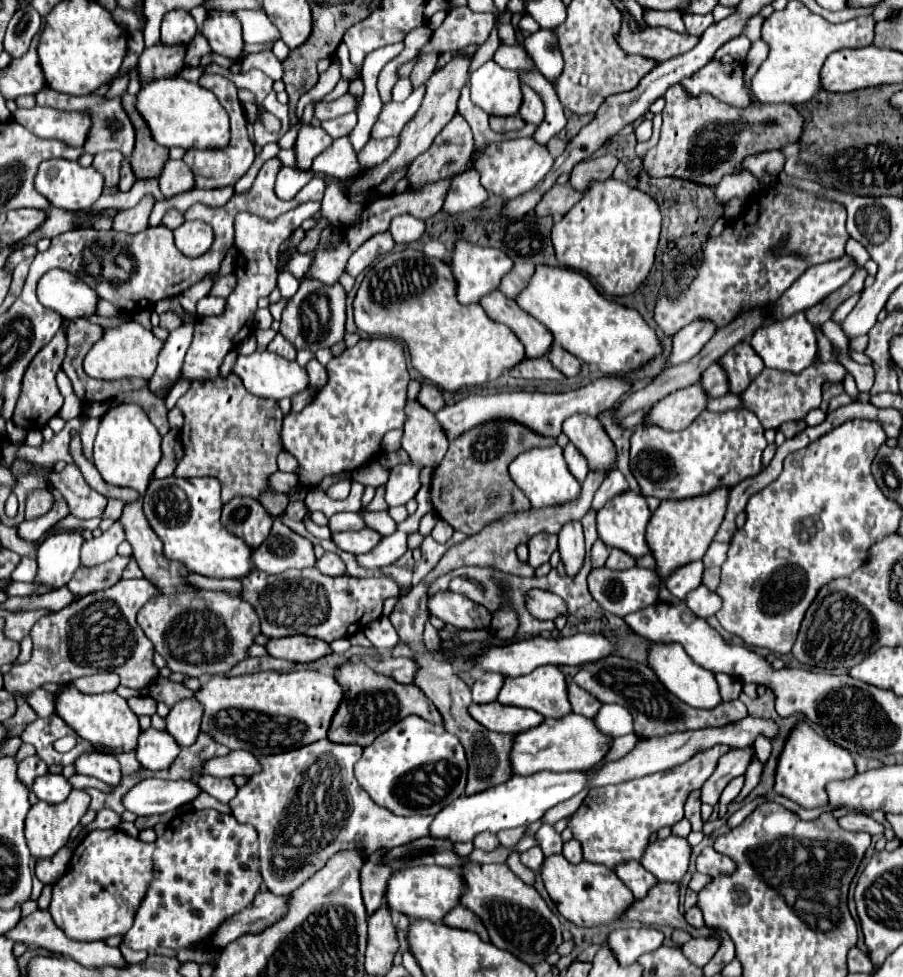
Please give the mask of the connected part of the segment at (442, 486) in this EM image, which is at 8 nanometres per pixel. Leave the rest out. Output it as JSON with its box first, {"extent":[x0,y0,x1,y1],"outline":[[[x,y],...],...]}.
{"extent":[432,423,556,535],"outline":[[[486,423],[482,427],[470,429],[450,443],[444,461],[436,467],[432,475],[432,505],[440,519],[450,523],[456,531],[466,535],[476,535],[492,519],[502,519],[512,511],[530,511],[526,495],[512,483],[508,475],[508,465],[524,451],[532,447],[552,447],[556,439],[536,435],[534,431],[520,427],[516,423]]]}

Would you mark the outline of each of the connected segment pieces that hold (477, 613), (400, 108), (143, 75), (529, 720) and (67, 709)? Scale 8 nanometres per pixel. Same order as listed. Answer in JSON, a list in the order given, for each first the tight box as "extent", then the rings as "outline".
[{"extent":[428,591,492,631],"outline":[[[440,591],[428,599],[428,609],[432,615],[440,617],[444,623],[454,625],[458,629],[484,629],[490,631],[492,613],[476,605],[464,595],[452,591]]]},{"extent":[370,87,424,139],"outline":[[[424,87],[420,89],[414,89],[412,95],[402,101],[402,103],[386,103],[382,105],[382,111],[380,111],[380,117],[378,121],[374,123],[372,127],[372,133],[370,137],[372,139],[388,139],[392,135],[398,135],[402,131],[402,127],[412,119],[412,115],[418,111],[420,103],[422,103],[422,97],[424,97]]]},{"extent":[138,43,184,85],"outline":[[[162,43],[144,49],[138,61],[140,85],[152,83],[154,79],[176,77],[184,69],[184,45],[166,47]]]},{"extent":[468,701,544,733],"outline":[[[498,701],[486,703],[486,705],[472,703],[468,711],[486,729],[498,731],[498,733],[522,733],[532,727],[538,727],[544,721],[544,715],[532,709],[508,707],[508,705],[500,705]]]},{"extent":[56,687,140,755],"outline":[[[62,687],[56,699],[56,715],[62,717],[82,739],[90,741],[98,751],[118,755],[136,749],[136,739],[140,735],[138,717],[130,711],[126,699],[116,693],[84,695],[74,687]]]}]

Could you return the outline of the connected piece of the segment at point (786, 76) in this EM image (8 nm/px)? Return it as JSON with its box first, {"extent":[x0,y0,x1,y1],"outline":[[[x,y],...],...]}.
{"extent":[752,1,874,105],"outline":[[[788,1],[786,9],[774,11],[762,25],[762,41],[770,47],[768,59],[760,65],[752,79],[752,91],[760,103],[790,103],[800,105],[814,99],[820,89],[820,71],[830,53],[838,49],[856,49],[872,45],[874,17],[856,17],[844,23],[830,23],[824,17],[812,13],[800,1]]]}

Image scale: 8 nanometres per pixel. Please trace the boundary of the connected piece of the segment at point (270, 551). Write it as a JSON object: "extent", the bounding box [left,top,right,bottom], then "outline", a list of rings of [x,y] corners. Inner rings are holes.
{"extent":[252,517,316,575],"outline":[[[274,517],[268,539],[252,553],[253,569],[272,575],[292,567],[314,567],[314,561],[316,557],[312,551],[312,541],[284,525],[280,517]]]}

